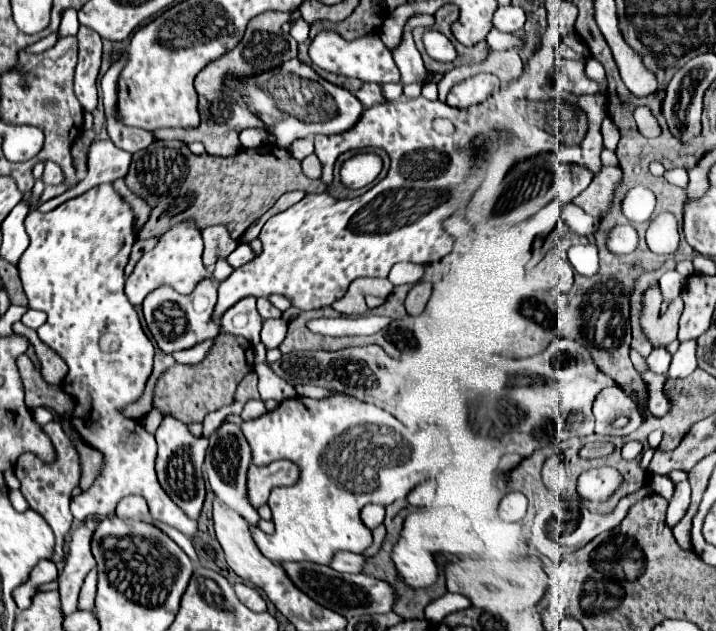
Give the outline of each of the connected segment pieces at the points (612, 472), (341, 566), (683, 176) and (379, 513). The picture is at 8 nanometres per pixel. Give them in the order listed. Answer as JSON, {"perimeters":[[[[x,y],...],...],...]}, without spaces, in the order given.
{"perimeters":[[[[594,467],[584,473],[580,473],[576,491],[582,499],[588,501],[606,501],[608,497],[614,495],[614,491],[622,485],[624,477],[618,469],[614,467]]],[[[340,551],[336,553],[336,557],[332,559],[330,567],[336,571],[346,571],[346,573],[358,573],[362,571],[362,565],[366,565],[366,557],[358,555],[358,553],[348,553],[348,551]]],[[[670,169],[670,171],[666,171],[664,177],[672,185],[678,185],[682,189],[688,187],[688,173],[686,173],[686,169]]],[[[366,505],[362,509],[362,521],[364,521],[364,525],[368,525],[368,529],[376,529],[384,521],[384,507]]]]}

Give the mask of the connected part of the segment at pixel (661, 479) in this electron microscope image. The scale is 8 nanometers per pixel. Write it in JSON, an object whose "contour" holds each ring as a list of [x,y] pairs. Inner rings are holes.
{"contour":[[[654,475],[652,477],[652,481],[650,481],[650,489],[654,491],[654,493],[658,493],[658,495],[662,495],[664,499],[672,499],[672,495],[674,495],[674,483],[672,483],[672,479],[668,477],[668,475]]]}

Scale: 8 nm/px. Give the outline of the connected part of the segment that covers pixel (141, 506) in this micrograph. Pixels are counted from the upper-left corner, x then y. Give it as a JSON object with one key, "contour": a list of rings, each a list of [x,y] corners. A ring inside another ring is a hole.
{"contour":[[[130,495],[126,499],[122,499],[116,507],[116,515],[126,519],[126,517],[132,517],[132,519],[148,519],[148,505],[142,497],[138,495]]]}

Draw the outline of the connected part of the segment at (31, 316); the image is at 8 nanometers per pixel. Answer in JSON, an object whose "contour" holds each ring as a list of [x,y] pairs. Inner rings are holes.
{"contour":[[[28,309],[22,317],[22,323],[26,327],[32,327],[32,329],[38,329],[42,323],[46,323],[46,313],[42,311],[34,311],[34,309]]]}

